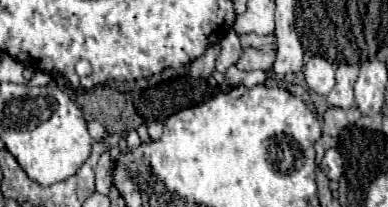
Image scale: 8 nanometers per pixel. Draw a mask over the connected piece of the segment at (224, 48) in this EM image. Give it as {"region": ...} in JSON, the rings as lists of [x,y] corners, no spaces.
{"region":[[[231,30],[221,40],[221,54],[217,58],[217,72],[227,72],[229,66],[237,64],[239,56],[241,56],[241,44],[239,44],[237,34]]]}

